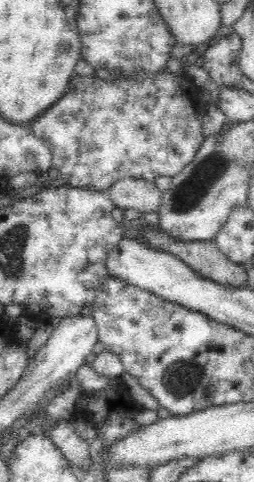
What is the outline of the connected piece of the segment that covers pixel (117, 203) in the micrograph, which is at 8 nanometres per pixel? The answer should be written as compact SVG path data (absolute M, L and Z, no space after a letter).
M125 177L116 180L107 190L114 208L129 210L133 208L140 213L157 212L163 192L159 191L154 181Z

